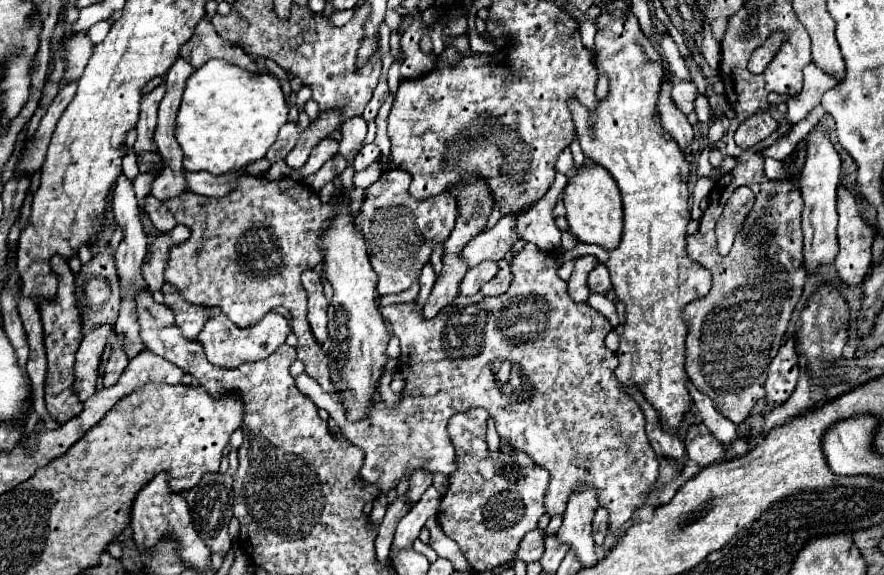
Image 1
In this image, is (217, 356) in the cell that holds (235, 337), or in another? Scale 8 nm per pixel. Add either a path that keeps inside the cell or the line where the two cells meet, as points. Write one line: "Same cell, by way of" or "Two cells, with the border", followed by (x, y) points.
Same cell, by way of (225, 347)

